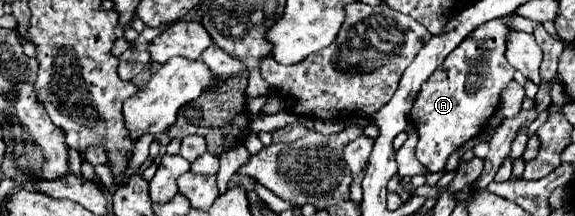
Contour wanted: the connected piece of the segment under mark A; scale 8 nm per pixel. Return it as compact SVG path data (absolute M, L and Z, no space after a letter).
M494 18L492 22L478 26L448 54L448 58L420 88L410 112L410 120L418 130L416 158L430 172L444 170L448 156L464 142L478 136L496 114L500 92L512 82L516 72L516 68L506 60L510 32L512 28L504 22L504 18Z

